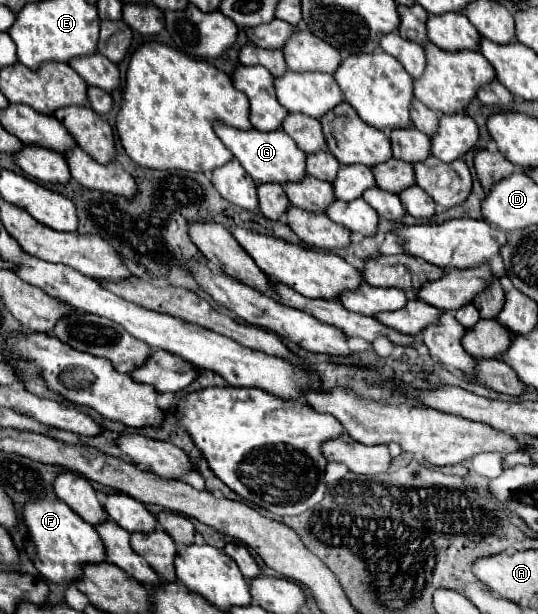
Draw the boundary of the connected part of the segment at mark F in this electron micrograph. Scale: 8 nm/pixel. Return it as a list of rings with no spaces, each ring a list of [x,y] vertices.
[[[33,500],[23,506],[21,522],[27,528],[28,544],[25,548],[29,560],[35,568],[51,582],[71,584],[81,576],[85,562],[105,560],[103,542],[97,530],[79,518],[65,502],[61,500]]]

